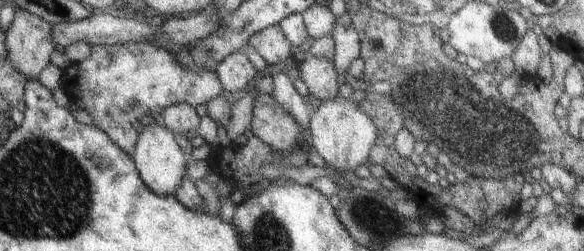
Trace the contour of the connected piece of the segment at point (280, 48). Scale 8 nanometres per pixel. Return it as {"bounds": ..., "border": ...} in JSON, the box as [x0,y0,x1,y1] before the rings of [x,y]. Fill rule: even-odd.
{"bounds":[245,25,291,64],"border":[[[278,25],[268,26],[255,33],[245,44],[251,46],[267,62],[277,64],[285,62],[291,55],[291,45],[284,39]]]}

